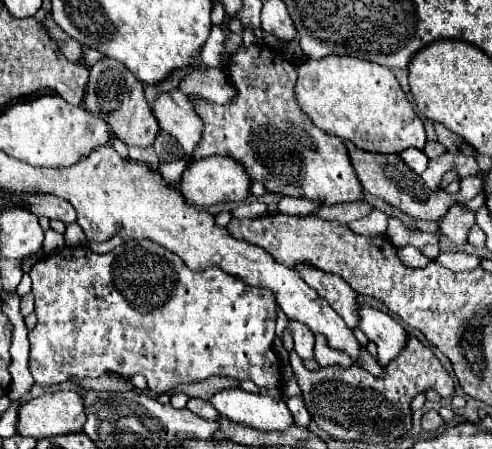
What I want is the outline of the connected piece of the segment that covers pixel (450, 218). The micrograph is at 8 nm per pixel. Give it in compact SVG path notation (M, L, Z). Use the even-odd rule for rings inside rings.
M454 204L448 214L444 216L444 220L438 224L438 230L440 234L448 236L454 244L466 244L466 236L468 236L468 230L474 226L476 222L476 216L474 212L468 212L464 208L460 208L458 204Z

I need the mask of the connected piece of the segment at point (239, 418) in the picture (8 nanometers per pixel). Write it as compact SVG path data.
M230 388L214 394L210 404L232 422L262 432L280 432L294 424L286 402L266 394L250 394L240 388Z

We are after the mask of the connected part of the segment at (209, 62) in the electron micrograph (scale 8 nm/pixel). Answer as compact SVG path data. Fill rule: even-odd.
M213 25L210 36L204 45L201 58L206 67L222 67L227 64L227 52L224 47L225 34L218 25Z

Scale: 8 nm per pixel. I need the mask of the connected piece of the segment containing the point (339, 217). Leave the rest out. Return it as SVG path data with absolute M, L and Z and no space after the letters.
M346 202L342 206L328 206L328 208L318 208L312 214L316 214L318 218L324 220L332 220L332 222L342 222L342 224L350 224L354 220L360 220L364 216L368 216L372 210L372 206L368 202Z

